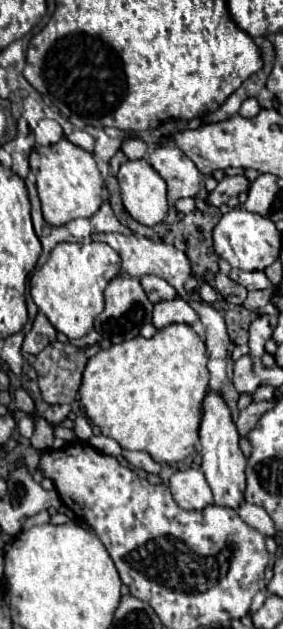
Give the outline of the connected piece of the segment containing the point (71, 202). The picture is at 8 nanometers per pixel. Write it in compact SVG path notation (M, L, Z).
M66 137L54 145L36 145L30 153L30 171L36 175L42 213L50 225L66 225L78 217L92 217L102 205L104 179L98 171L94 155L76 147Z

